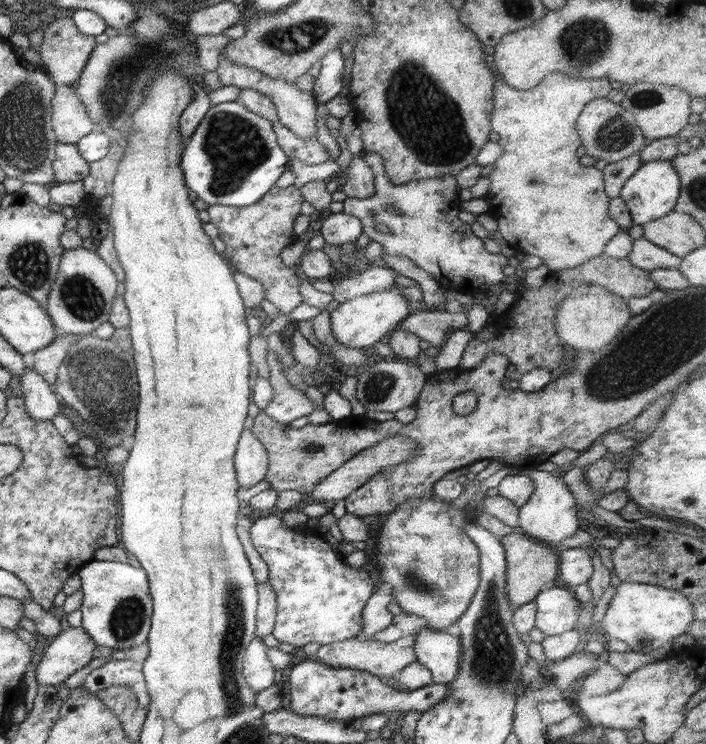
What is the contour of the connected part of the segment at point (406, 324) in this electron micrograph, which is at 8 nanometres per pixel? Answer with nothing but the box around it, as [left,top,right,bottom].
[389,309,467,375]

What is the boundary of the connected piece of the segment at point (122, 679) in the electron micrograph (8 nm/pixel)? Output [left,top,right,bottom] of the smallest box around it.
[80,658,150,708]

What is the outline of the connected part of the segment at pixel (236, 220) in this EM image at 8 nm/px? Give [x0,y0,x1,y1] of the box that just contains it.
[206,185,304,314]

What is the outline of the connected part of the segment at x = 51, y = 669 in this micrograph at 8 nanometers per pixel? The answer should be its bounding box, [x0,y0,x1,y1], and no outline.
[35,627,95,686]

